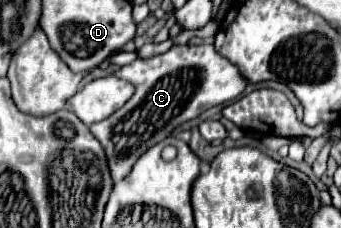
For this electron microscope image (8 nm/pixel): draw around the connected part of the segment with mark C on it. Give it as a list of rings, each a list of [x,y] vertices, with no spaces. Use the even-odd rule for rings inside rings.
[[[212,44],[172,46],[164,54],[136,58],[132,64],[122,66],[114,74],[122,80],[130,80],[136,86],[136,92],[110,118],[90,126],[90,132],[106,150],[114,182],[122,180],[122,176],[126,176],[126,172],[134,166],[134,160],[138,160],[138,156],[154,144],[168,138],[178,124],[200,116],[202,106],[208,110],[236,100],[248,86],[248,80],[242,76],[240,68],[220,56]]]

